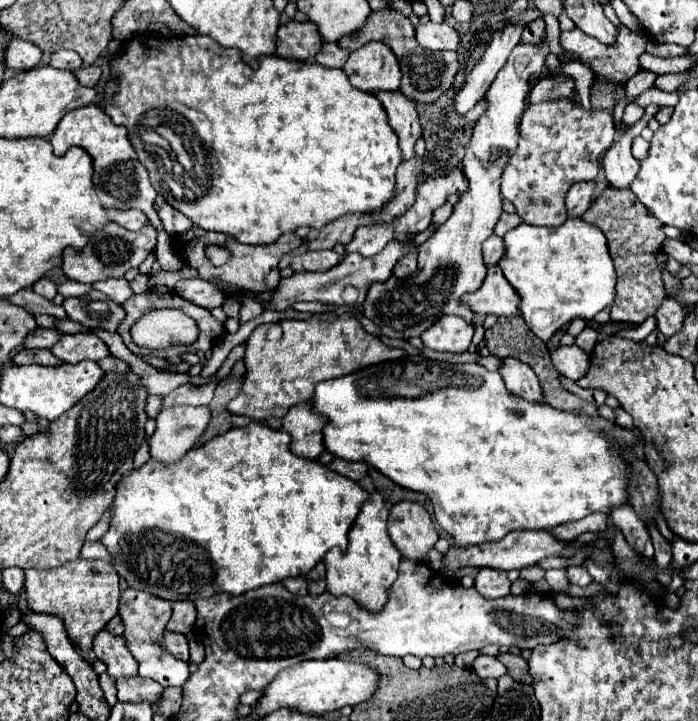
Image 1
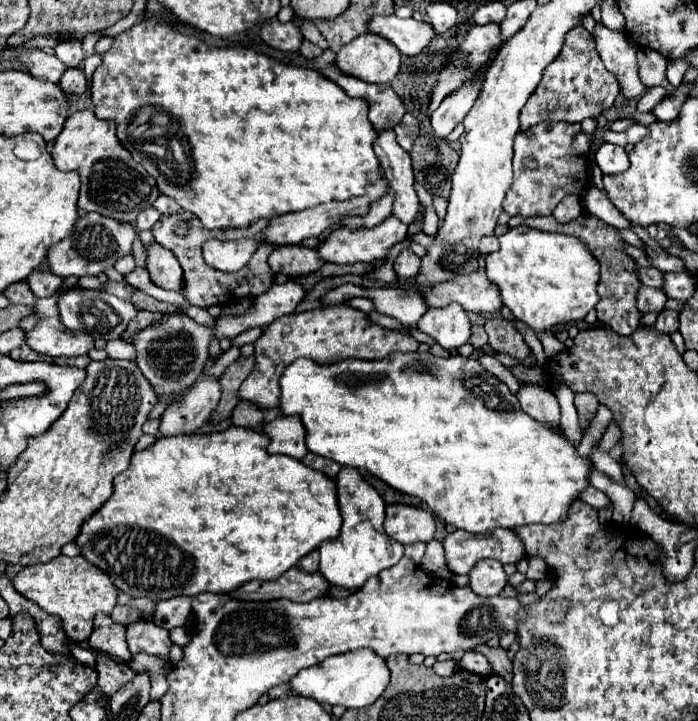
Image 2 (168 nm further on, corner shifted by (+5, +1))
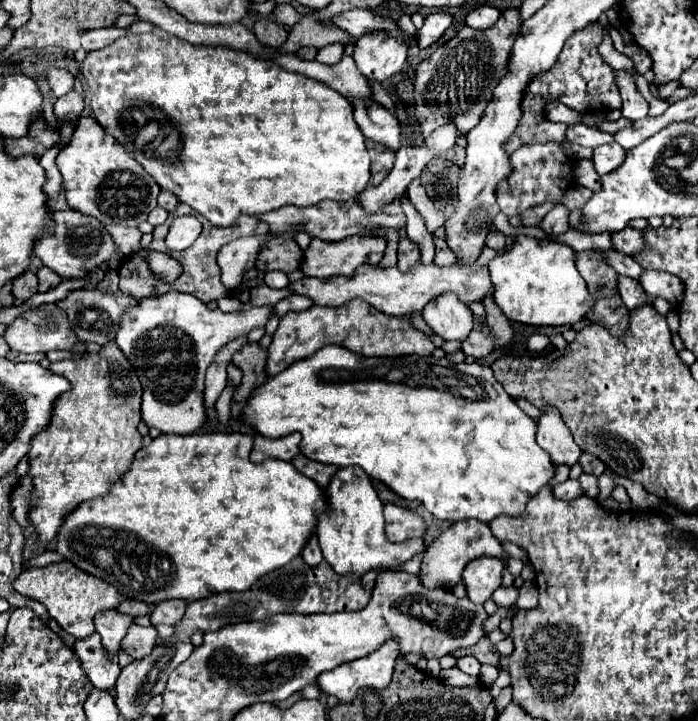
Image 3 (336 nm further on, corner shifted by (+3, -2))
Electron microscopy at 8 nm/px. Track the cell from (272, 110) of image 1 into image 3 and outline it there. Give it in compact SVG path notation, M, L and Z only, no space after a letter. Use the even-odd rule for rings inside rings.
M153 29L151 33L141 33L141 35L125 35L121 39L117 39L115 43L107 45L105 49L99 51L87 51L87 57L81 63L81 73L87 81L87 99L89 99L89 107L93 117L99 121L99 125L113 135L141 165L143 169L155 177L155 181L159 183L161 189L171 191L181 203L187 203L189 207L193 207L197 213L201 213L205 219L209 219L213 225L217 227L227 227L231 223L237 221L239 215L263 215L269 211L275 211L283 205L295 205L295 207L311 207L323 199L349 199L359 195L359 191L365 191L367 183L369 183L369 153L365 147L365 137L359 131L355 119L353 119L353 105L339 95L335 89L327 87L321 81L315 81L311 77L299 75L299 73L291 73L281 69L277 63L273 61L265 61L259 59L257 55L251 55L249 51L235 51L223 45L191 45L185 39L179 39L175 35L167 35L165 31ZM133 111L141 111L145 113L145 117L151 121L155 121L155 137L149 143L137 143L137 133L133 133L133 127L137 125L131 117ZM167 133L171 133L169 137L173 139L171 147L161 149L159 141L161 137L167 137Z

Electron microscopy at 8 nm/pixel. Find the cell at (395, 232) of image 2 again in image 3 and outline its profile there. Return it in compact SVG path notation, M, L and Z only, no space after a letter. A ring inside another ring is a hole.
M347 237L337 243L325 243L321 239L311 239L309 247L303 251L303 263L301 273L305 277L317 277L317 279L331 279L331 277L351 277L355 269L363 263L379 265L385 251L385 241L379 237Z

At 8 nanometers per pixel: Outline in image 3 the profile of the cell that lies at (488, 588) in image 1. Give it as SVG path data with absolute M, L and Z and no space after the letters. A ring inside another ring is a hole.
M483 557L471 561L463 571L463 585L467 589L467 597L483 605L495 589L501 587L501 575L503 575L503 563L495 557Z

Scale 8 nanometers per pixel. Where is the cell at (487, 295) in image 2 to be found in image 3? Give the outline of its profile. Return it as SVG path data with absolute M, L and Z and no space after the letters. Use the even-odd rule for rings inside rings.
M483 247L479 259L475 263L471 263L471 267L463 267L463 263L451 265L451 267L439 267L435 263L431 265L423 265L417 263L415 267L411 267L411 271L403 273L397 267L391 269L381 269L381 267L359 267L359 271L355 271L355 275L351 279L331 279L331 281L321 281L321 279L301 279L295 283L289 283L287 289L291 293L297 295L305 295L309 297L315 305L343 305L351 299L363 299L367 301L371 307L383 311L389 317L403 317L403 315L411 315L411 313L419 313L423 311L423 307L435 299L437 295L451 291L455 293L459 299L463 299L463 303L471 305L473 301L481 301L483 297L487 297L493 291L491 279L489 279L489 261L497 255L497 251Z

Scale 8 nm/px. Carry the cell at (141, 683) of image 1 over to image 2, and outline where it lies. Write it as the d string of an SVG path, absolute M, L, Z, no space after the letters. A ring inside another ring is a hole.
M97 656L97 684L107 696L113 696L113 692L121 690L125 684L133 680L133 670L127 664L117 664L113 658Z

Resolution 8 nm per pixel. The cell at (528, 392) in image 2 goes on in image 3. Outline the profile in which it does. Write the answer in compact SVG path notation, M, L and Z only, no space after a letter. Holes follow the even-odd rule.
M547 409L537 425L537 443L551 455L551 461L555 465L573 467L581 455L581 449L567 431L561 415L555 409Z

